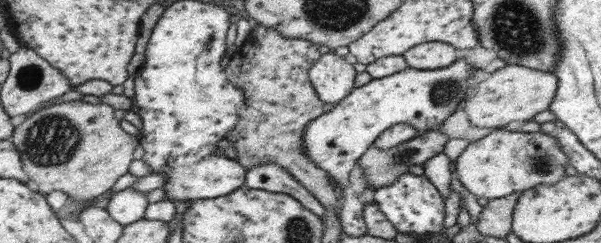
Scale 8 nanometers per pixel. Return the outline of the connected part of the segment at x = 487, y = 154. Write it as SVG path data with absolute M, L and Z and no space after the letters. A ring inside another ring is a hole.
M494 130L488 137L471 142L455 162L461 185L477 197L492 200L544 183L554 185L567 176L566 165L570 161L559 139L552 134Z

